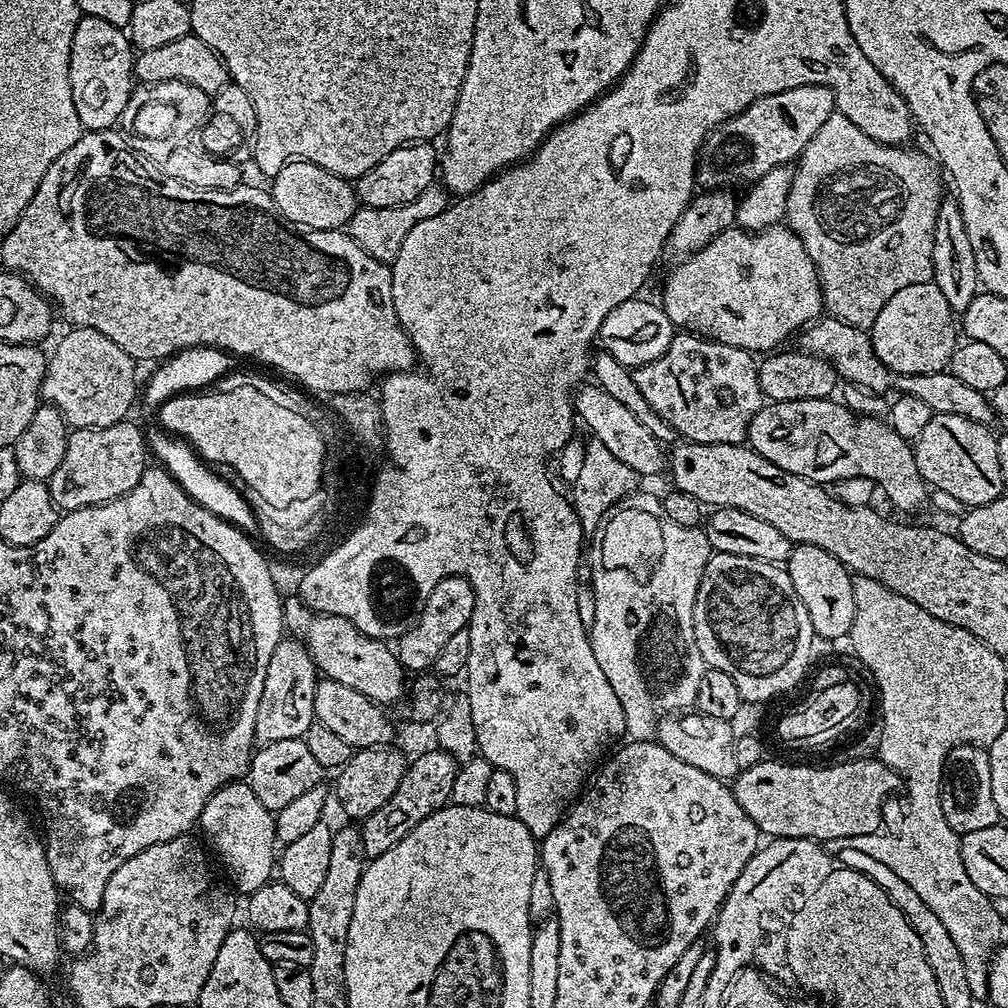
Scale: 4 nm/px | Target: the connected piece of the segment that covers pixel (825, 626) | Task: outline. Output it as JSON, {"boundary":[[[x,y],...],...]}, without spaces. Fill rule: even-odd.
{"boundary":[[[811,542],[793,547],[786,561],[786,571],[798,598],[810,614],[813,633],[824,640],[840,640],[849,635],[854,622],[854,590],[849,569],[838,558]]]}

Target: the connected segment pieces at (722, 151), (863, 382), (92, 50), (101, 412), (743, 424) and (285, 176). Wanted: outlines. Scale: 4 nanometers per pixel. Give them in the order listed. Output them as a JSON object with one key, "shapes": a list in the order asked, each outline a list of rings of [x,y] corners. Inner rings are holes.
{"shapes":[[[[803,84],[758,98],[753,104],[743,108],[737,116],[729,116],[709,132],[699,156],[696,157],[697,185],[704,190],[728,190],[736,186],[732,184],[751,186],[758,178],[762,178],[762,174],[783,164],[791,165],[835,111],[836,99],[831,88],[825,84]]],[[[817,318],[799,333],[799,347],[803,351],[826,358],[836,367],[837,377],[841,381],[857,384],[866,390],[874,390],[881,394],[891,393],[892,380],[896,382],[896,392],[905,396],[919,398],[930,406],[933,414],[958,414],[962,418],[970,418],[970,422],[978,422],[985,426],[991,425],[997,419],[997,413],[992,407],[989,397],[983,392],[966,386],[959,378],[954,378],[950,370],[935,372],[934,374],[918,374],[917,376],[896,376],[878,358],[872,345],[872,337],[863,328],[854,324],[847,324],[844,320],[835,318]]],[[[81,15],[78,26],[74,30],[74,42],[70,42],[70,94],[74,98],[74,110],[78,110],[78,118],[80,119],[81,129],[89,132],[107,132],[117,127],[121,123],[124,111],[128,105],[134,91],[134,49],[128,33],[118,26],[110,26],[110,22],[106,22],[103,18],[94,18],[93,16]]],[[[73,327],[56,344],[52,356],[47,357],[44,370],[44,386],[42,396],[49,404],[60,409],[60,413],[72,428],[101,428],[118,424],[129,415],[132,403],[136,400],[136,368],[137,361],[132,359],[122,346],[114,346],[106,334],[98,334],[98,330]]],[[[687,330],[677,331],[666,352],[656,361],[636,368],[632,377],[652,409],[693,444],[744,444],[752,419],[766,403],[758,382],[758,360],[753,353]]],[[[305,160],[290,162],[277,176],[271,177],[270,184],[272,184],[270,200],[271,203],[272,200],[276,203],[275,211],[301,229],[343,229],[358,207],[356,189],[349,181]]]]}

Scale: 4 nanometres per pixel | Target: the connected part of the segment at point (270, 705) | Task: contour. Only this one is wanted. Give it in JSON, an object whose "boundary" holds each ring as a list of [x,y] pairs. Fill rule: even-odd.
{"boundary":[[[293,636],[283,637],[271,655],[262,697],[259,698],[255,719],[255,736],[259,745],[297,740],[304,736],[316,720],[313,706],[319,681],[312,655],[303,641]]]}

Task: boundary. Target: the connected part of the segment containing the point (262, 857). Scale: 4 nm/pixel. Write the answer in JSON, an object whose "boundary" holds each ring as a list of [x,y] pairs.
{"boundary":[[[239,780],[220,788],[206,802],[198,824],[208,835],[207,843],[216,847],[216,854],[238,894],[249,896],[271,881],[276,864],[275,817],[258,801],[250,784]]]}

